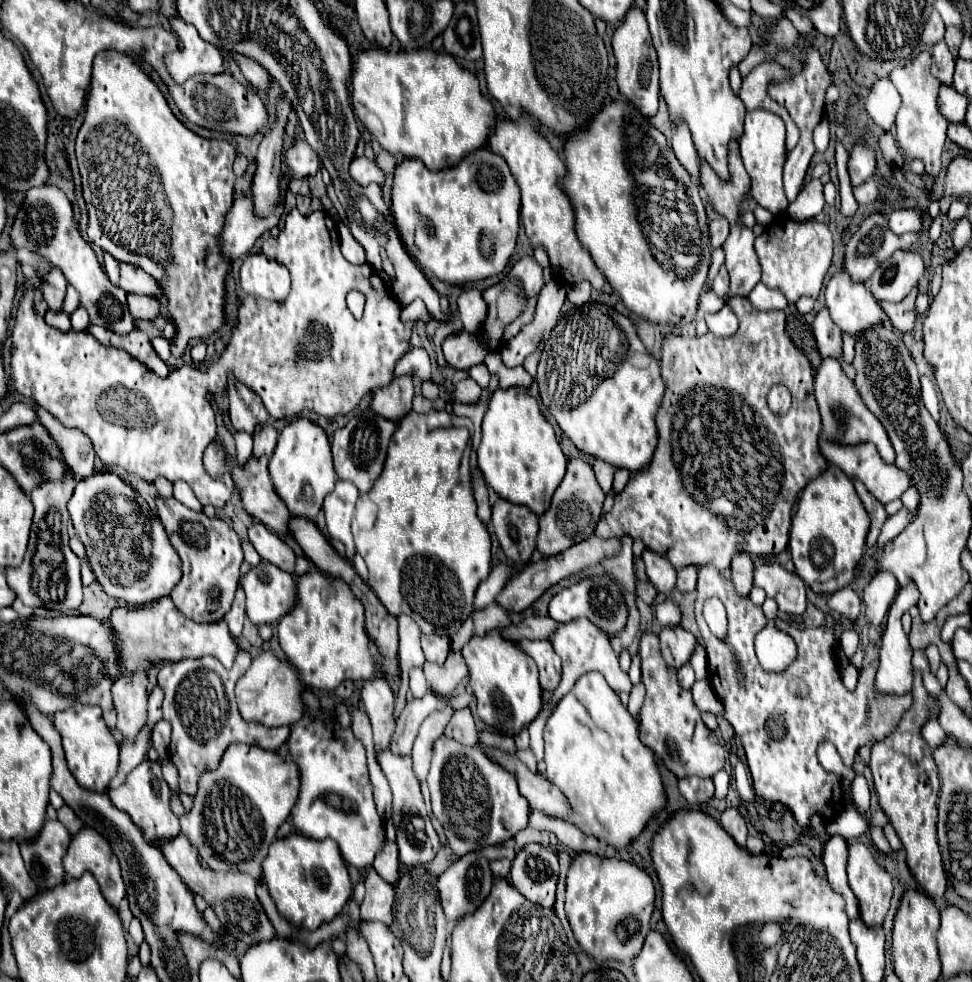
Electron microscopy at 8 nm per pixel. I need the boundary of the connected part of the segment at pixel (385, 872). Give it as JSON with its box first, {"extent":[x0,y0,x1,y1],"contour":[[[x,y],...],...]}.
{"extent":[374,840,400,882],"contour":[[[388,840],[384,844],[384,848],[380,850],[380,854],[374,860],[374,870],[380,874],[382,880],[386,882],[398,882],[400,878],[400,862],[398,862],[398,848],[394,840]]]}

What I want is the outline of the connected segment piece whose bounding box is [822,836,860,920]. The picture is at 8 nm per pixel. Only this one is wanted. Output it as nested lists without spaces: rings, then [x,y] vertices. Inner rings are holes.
[[[830,836],[830,840],[824,846],[822,862],[826,868],[826,878],[830,886],[840,892],[846,900],[846,914],[848,918],[858,918],[858,900],[854,898],[854,892],[848,886],[846,878],[846,858],[848,858],[848,844],[842,836]]]

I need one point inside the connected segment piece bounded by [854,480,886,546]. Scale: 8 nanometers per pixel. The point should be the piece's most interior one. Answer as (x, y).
(877, 513)

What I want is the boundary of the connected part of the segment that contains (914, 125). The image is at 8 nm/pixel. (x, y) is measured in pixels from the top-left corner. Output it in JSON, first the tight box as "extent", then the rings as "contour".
{"extent":[890,52,948,176],"contour":[[[920,52],[904,66],[894,68],[890,74],[890,80],[902,96],[902,104],[894,122],[896,134],[898,134],[898,146],[908,158],[920,158],[924,162],[924,172],[928,176],[938,176],[942,170],[940,156],[942,156],[944,142],[946,142],[948,120],[940,114],[938,104],[936,104],[940,82],[930,74],[930,64],[932,64],[930,54]]]}

